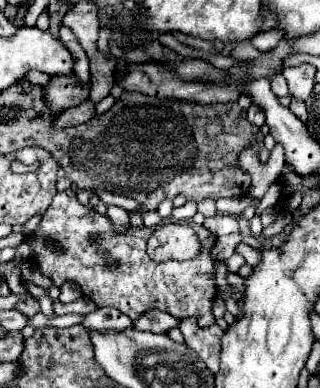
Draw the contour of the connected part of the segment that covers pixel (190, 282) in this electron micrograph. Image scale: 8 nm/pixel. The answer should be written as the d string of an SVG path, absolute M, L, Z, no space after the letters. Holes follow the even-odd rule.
M67 189L55 195L35 235L29 237L31 261L45 277L53 281L55 287L61 287L65 281L75 281L81 293L97 307L115 307L131 317L131 321L139 319L149 309L159 309L175 319L197 317L199 325L211 325L215 323L211 305L217 293L213 279L215 261L211 259L215 235L203 225L191 223L191 227L201 241L201 257L155 265L147 255L147 239L151 237L151 229L129 227L127 233L115 235L105 215L81 205L75 191ZM45 237L53 237L65 249L65 253L53 253L53 249L45 249L45 245L41 245ZM113 263L117 263L117 271L113 271Z

